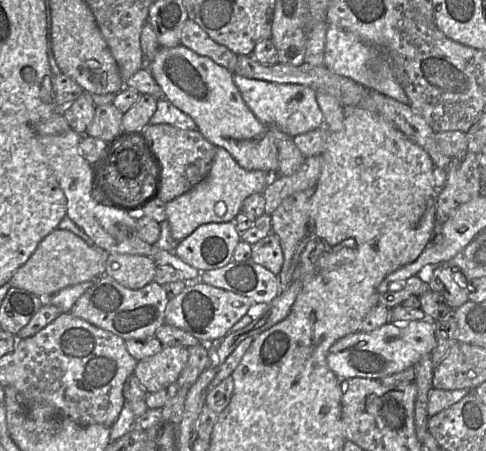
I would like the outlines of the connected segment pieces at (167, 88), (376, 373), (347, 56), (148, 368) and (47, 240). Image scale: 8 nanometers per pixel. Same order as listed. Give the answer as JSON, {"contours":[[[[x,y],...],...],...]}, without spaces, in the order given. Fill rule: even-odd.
{"contours":[[[[178,45],[172,48],[161,47],[153,60],[146,64],[154,80],[162,88],[165,98],[178,109],[189,115],[197,125],[197,130],[217,147],[226,149],[237,163],[247,170],[260,170],[276,175],[279,161],[278,149],[269,127],[264,125],[251,111],[233,81],[233,73],[215,63],[206,56],[201,56],[189,48]]],[[[429,319],[388,322],[371,332],[359,331],[339,339],[328,351],[327,364],[340,380],[355,377],[380,380],[413,367],[423,357],[431,355],[435,346],[435,326]]],[[[329,26],[326,33],[324,67],[334,74],[348,77],[370,90],[381,93],[402,104],[410,105],[409,98],[394,79],[391,67],[377,61],[377,52],[376,47],[362,41],[357,36],[334,26]]],[[[164,346],[159,353],[139,361],[133,374],[148,394],[156,393],[178,380],[188,358],[188,348]]],[[[56,228],[40,241],[30,258],[14,272],[8,283],[11,287],[47,298],[66,287],[106,275],[108,255],[107,251],[98,246],[90,247],[71,231]]]]}

